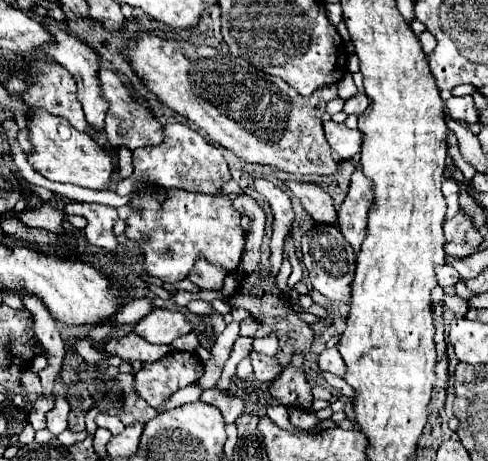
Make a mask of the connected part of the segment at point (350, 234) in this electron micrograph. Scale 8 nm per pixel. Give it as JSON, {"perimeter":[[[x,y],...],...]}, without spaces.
{"perimeter":[[[357,169],[351,177],[351,187],[347,191],[347,197],[337,211],[337,227],[355,253],[359,251],[365,239],[367,211],[371,207],[371,201],[373,201],[371,181]]]}

